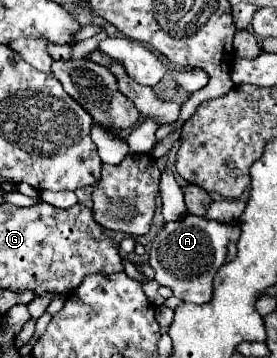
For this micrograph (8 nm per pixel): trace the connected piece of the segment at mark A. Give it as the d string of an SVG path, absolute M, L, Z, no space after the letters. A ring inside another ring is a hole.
M186 215L166 223L148 249L148 263L156 273L156 281L172 289L174 297L190 303L208 303L212 297L212 279L226 261L228 241L238 241L236 223L218 223L204 217Z

